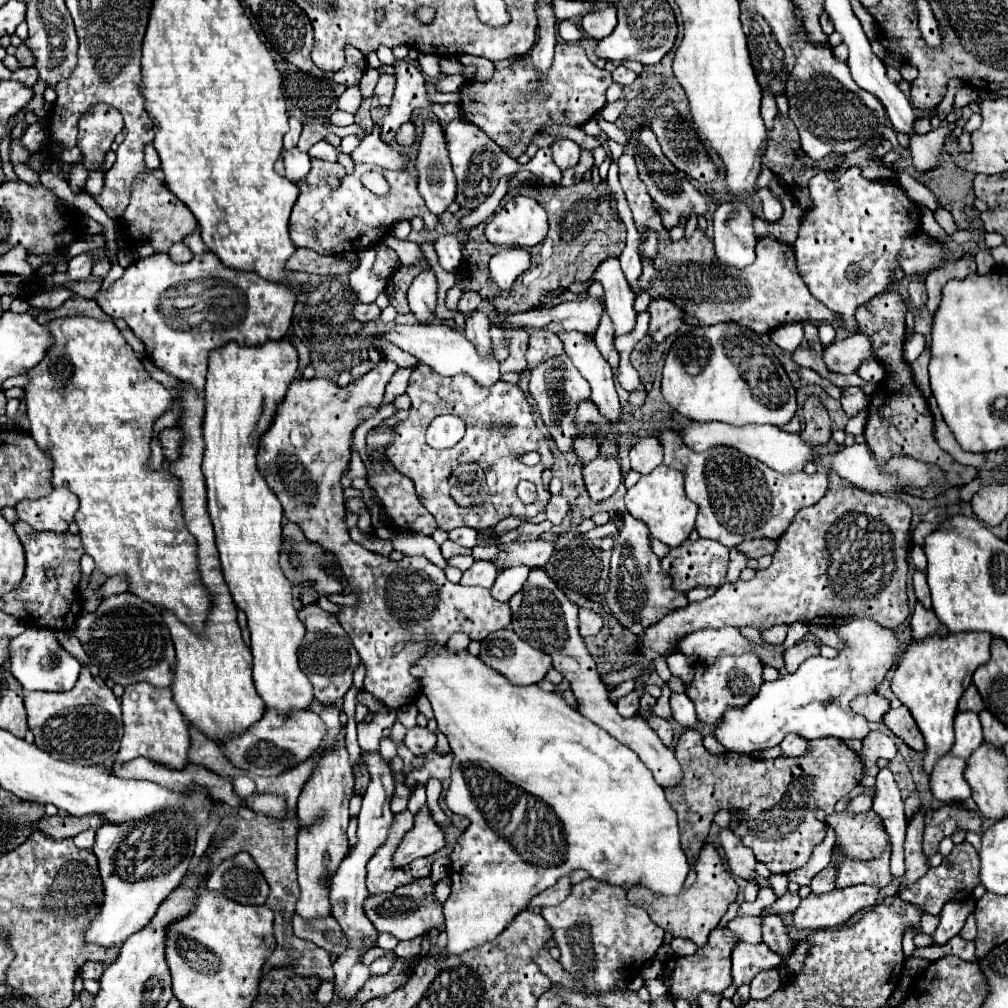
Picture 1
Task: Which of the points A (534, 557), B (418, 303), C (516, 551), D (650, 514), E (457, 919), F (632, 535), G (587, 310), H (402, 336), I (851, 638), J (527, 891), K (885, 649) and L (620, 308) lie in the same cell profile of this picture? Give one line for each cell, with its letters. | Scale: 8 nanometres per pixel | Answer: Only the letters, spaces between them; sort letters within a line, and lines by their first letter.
A C
B
D
E J
F
G
H
I K
L

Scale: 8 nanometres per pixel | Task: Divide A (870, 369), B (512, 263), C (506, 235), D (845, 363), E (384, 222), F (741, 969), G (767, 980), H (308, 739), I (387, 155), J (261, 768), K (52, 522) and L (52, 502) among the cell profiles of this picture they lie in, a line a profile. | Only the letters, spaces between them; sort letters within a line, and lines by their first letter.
A
B
C
D
E
F
G
H J
I
K L

